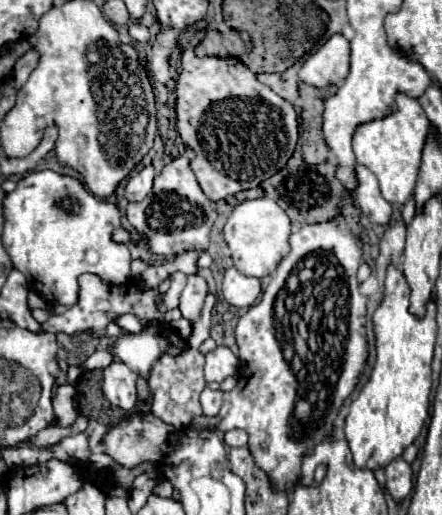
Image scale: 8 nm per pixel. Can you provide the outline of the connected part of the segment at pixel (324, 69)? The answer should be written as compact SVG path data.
M333 35L317 53L301 67L299 79L313 87L341 83L349 73L349 41L343 35Z

